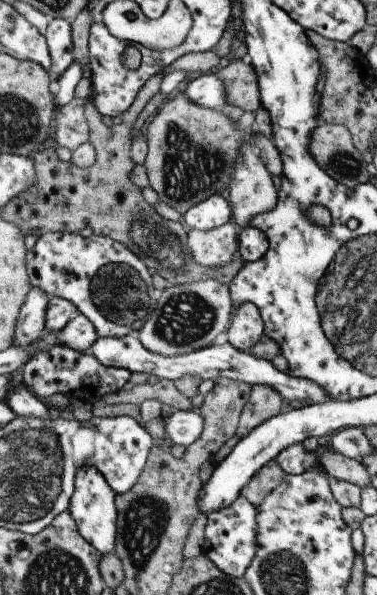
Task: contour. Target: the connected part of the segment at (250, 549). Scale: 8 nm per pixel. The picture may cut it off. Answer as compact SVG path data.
M240 496L225 509L213 511L205 516L203 555L225 575L244 577L257 551L257 506L253 506L245 497Z

